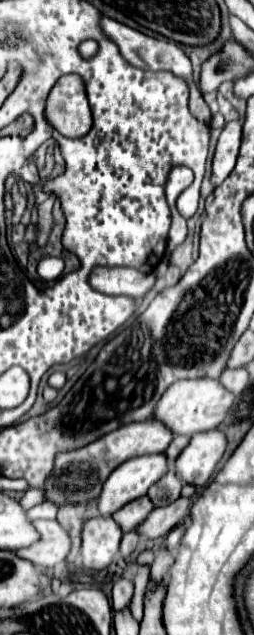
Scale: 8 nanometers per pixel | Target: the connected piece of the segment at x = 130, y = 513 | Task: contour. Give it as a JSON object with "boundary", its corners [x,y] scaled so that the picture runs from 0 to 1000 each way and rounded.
{"boundary":[[[543,783],[543,789],[512,789],[512,795],[496,795],[496,802],[449,808],[449,817],[480,827],[480,836],[520,836],[535,833],[606,802],[606,792],[591,789],[591,783]]]}

